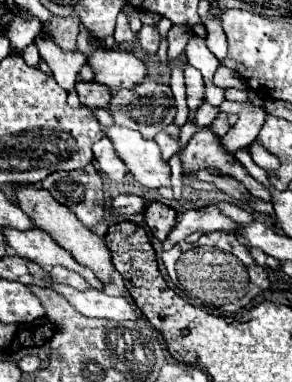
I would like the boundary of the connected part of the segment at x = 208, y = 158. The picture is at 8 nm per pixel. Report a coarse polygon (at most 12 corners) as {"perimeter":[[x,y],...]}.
{"perimeter":[[200,128],[182,152],[188,170],[218,168],[252,196],[268,190],[226,154],[210,128]]}

